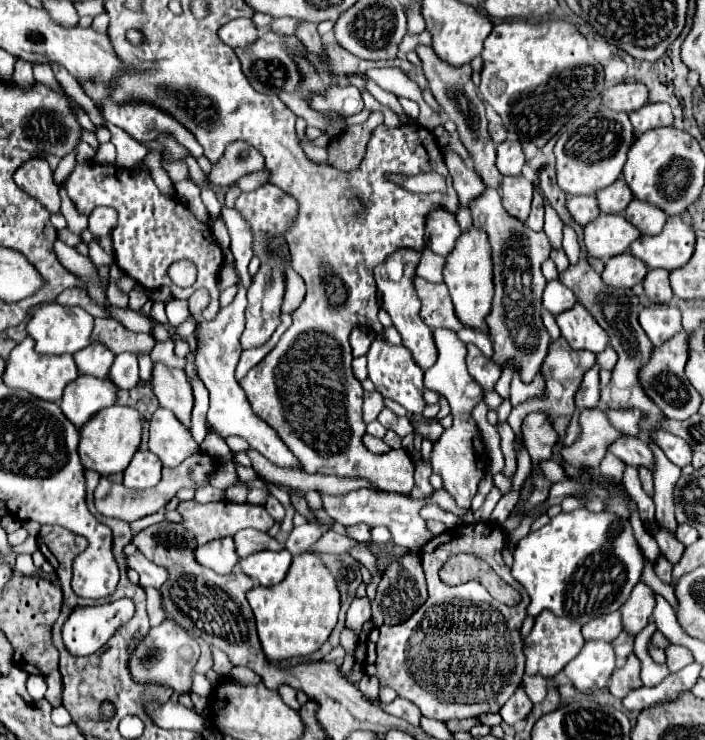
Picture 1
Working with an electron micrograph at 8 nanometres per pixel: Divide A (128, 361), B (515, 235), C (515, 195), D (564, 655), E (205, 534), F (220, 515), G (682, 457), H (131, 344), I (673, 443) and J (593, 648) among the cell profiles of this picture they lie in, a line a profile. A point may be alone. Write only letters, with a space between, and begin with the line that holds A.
A
B
C
D
E F
G I
H
J

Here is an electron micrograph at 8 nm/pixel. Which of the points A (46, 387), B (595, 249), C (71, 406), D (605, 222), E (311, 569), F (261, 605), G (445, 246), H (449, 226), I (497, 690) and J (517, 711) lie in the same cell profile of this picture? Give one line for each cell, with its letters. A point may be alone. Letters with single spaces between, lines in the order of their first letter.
A
B D
C
E F
G H
I
J

